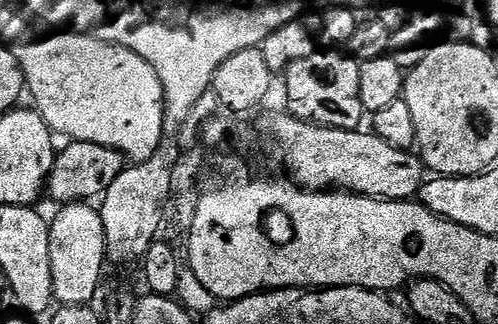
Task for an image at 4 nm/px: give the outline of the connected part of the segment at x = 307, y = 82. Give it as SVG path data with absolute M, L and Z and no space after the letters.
M317 50L310 58L294 62L282 73L284 96L288 99L287 111L320 128L337 128L351 132L365 123L366 113L358 94L360 64L340 50Z

